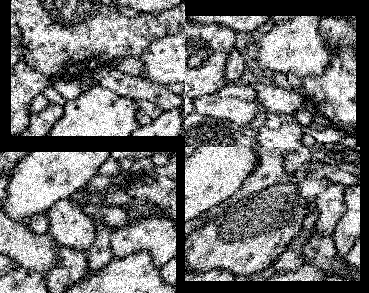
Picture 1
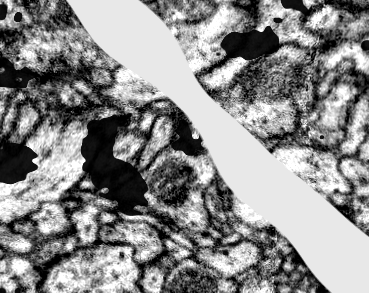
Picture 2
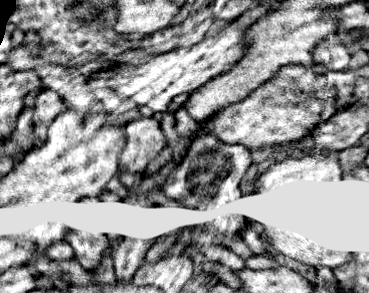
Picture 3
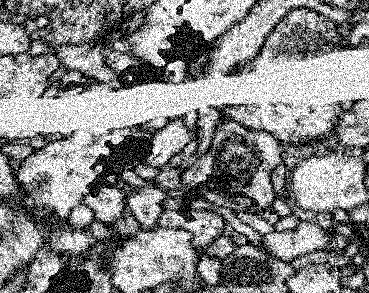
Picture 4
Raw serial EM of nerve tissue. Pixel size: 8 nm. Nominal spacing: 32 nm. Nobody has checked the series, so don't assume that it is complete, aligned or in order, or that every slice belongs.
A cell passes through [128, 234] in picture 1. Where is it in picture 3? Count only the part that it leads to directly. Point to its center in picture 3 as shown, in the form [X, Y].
[175, 274]

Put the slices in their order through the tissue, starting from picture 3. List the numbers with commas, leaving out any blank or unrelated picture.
3, 4, 2, 1

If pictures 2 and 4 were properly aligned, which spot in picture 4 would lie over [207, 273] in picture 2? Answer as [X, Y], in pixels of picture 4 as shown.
[264, 258]

